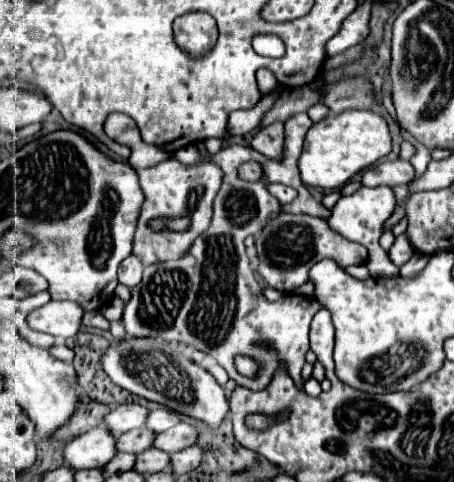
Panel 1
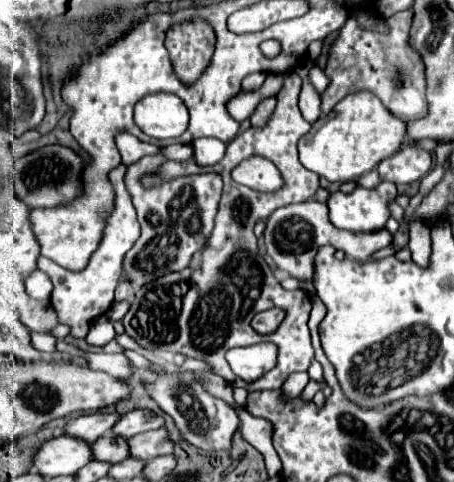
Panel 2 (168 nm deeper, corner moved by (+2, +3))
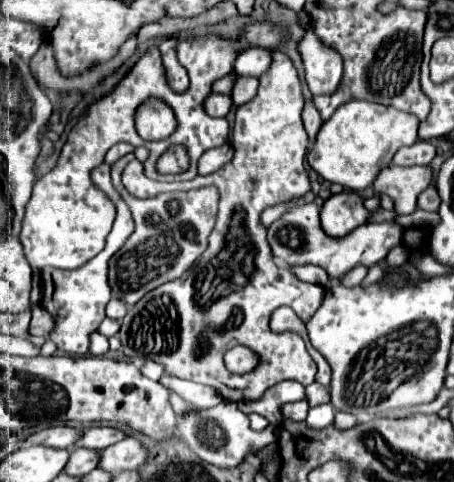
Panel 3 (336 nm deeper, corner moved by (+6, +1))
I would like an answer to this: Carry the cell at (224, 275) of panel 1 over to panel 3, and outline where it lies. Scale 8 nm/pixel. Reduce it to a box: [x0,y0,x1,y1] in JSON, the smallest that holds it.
[119,50,325,400]

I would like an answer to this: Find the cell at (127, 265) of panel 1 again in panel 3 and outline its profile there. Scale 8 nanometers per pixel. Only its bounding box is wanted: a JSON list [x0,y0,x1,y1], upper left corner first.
[107,298,127,320]

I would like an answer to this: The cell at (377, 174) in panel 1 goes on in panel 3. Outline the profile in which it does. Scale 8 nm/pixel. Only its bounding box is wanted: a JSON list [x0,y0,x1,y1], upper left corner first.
[307,100,435,192]

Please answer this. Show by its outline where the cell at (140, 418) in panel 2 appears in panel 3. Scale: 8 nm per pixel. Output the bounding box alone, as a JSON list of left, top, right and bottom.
[77,426,127,450]

